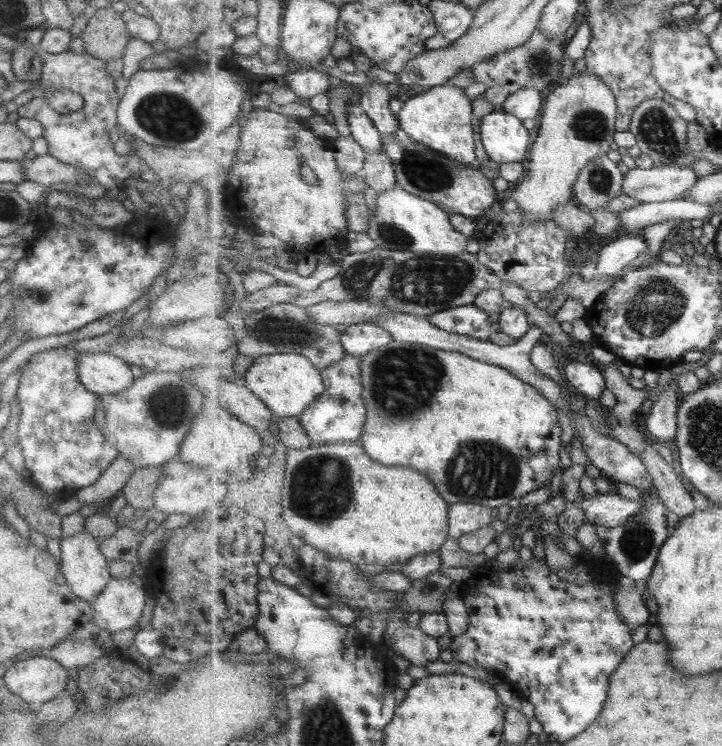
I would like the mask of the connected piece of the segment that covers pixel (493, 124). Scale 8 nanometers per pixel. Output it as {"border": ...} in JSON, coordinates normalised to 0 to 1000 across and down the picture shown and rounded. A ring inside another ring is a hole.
{"border":[[[684,150],[668,161],[666,186],[681,214],[698,218],[726,217],[731,212],[737,181],[711,151]]]}

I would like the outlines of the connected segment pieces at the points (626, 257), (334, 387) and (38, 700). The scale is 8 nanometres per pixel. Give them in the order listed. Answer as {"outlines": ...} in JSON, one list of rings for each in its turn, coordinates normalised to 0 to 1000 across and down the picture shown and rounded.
{"outlines":[[[[863,314],[849,326],[835,330],[831,335],[827,353],[827,371],[835,375],[848,375],[859,367],[875,349],[886,346],[898,338],[899,327],[889,314]]],[[[482,475],[479,480],[457,489],[447,497],[454,521],[418,558],[416,564],[427,575],[435,595],[457,592],[490,592],[501,588],[507,566],[510,566],[510,540],[506,535],[506,515],[501,509],[503,479]]],[[[68,878],[12,889],[4,906],[11,924],[46,948],[91,928],[96,909],[94,897]]]]}

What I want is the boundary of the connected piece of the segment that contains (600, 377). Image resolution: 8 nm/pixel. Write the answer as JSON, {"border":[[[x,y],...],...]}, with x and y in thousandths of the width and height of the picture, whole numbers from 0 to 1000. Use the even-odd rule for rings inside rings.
{"border":[[[794,484],[781,497],[785,509],[806,532],[821,540],[832,540],[842,515],[838,499],[825,487],[809,488],[805,484]]]}

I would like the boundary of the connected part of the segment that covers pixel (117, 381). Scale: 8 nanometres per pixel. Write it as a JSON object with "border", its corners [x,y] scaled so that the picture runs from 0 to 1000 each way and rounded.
{"border":[[[151,472],[111,473],[108,504],[119,523],[148,534],[186,512],[181,489]]]}

